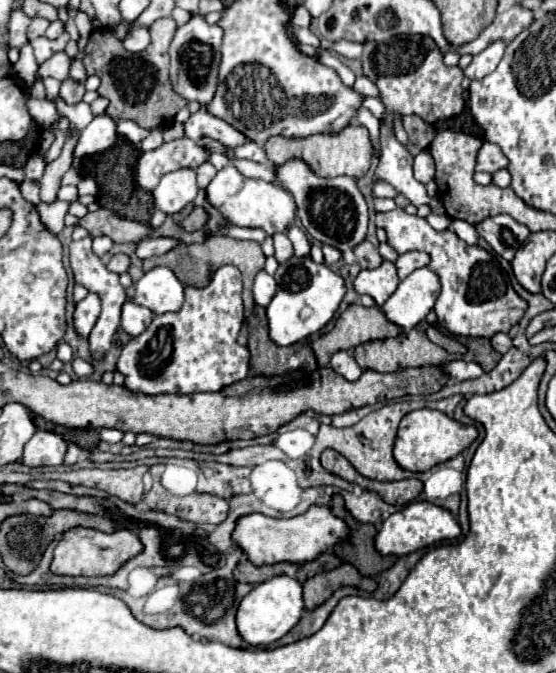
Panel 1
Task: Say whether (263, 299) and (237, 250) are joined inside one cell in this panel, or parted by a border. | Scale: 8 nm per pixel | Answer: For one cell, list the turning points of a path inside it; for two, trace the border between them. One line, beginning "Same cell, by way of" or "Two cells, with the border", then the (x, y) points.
Two cells, with the border (256, 306), (256, 303), (254, 302), (254, 295), (252, 292), (254, 280), (257, 276), (257, 273), (259, 273), (259, 271), (264, 270)

